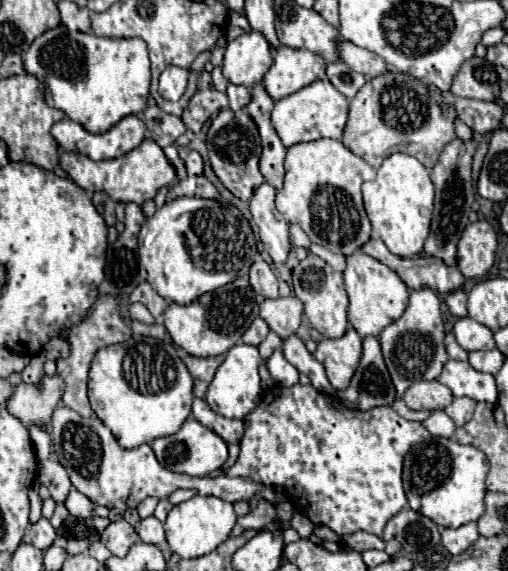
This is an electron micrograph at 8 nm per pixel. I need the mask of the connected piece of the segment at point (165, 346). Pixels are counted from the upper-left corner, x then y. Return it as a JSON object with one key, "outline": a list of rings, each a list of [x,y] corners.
{"outline":[[[130,338],[122,344],[100,348],[92,360],[88,398],[96,416],[110,428],[122,448],[150,444],[154,438],[172,436],[190,416],[192,376],[178,358],[170,340]]]}

